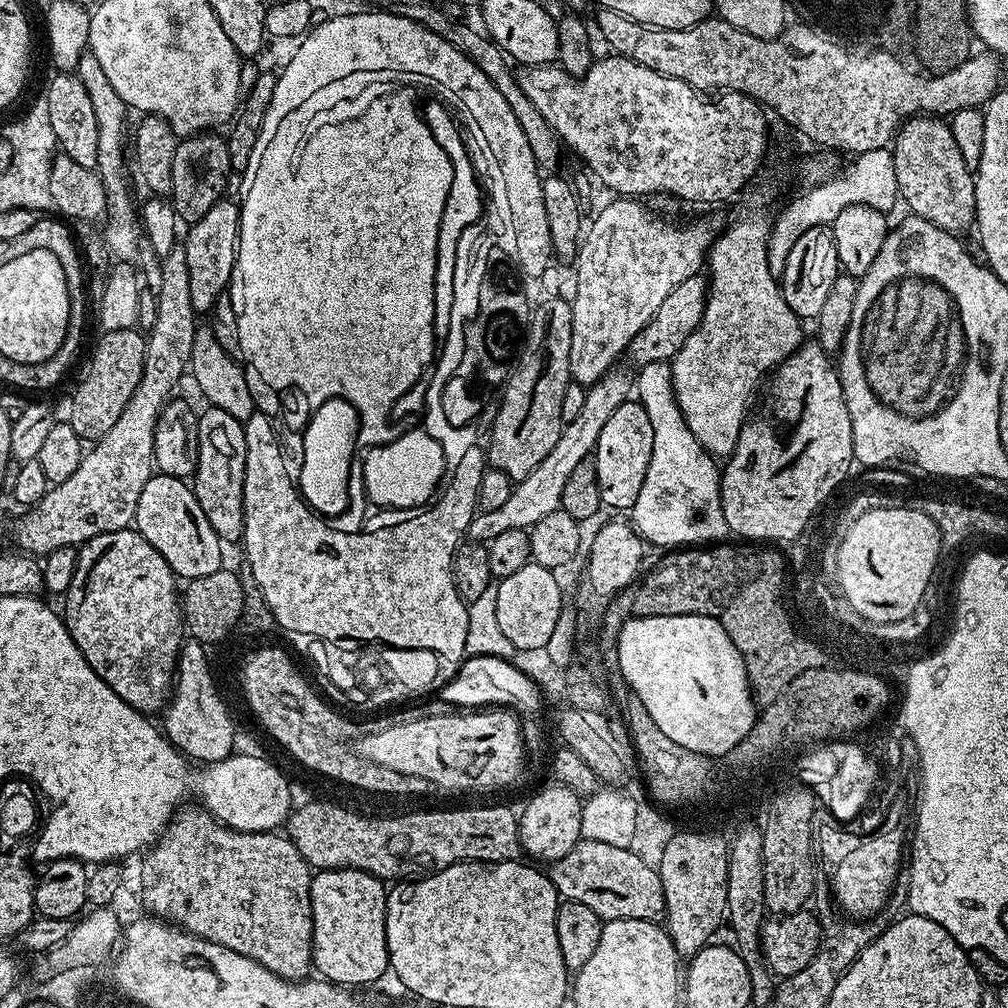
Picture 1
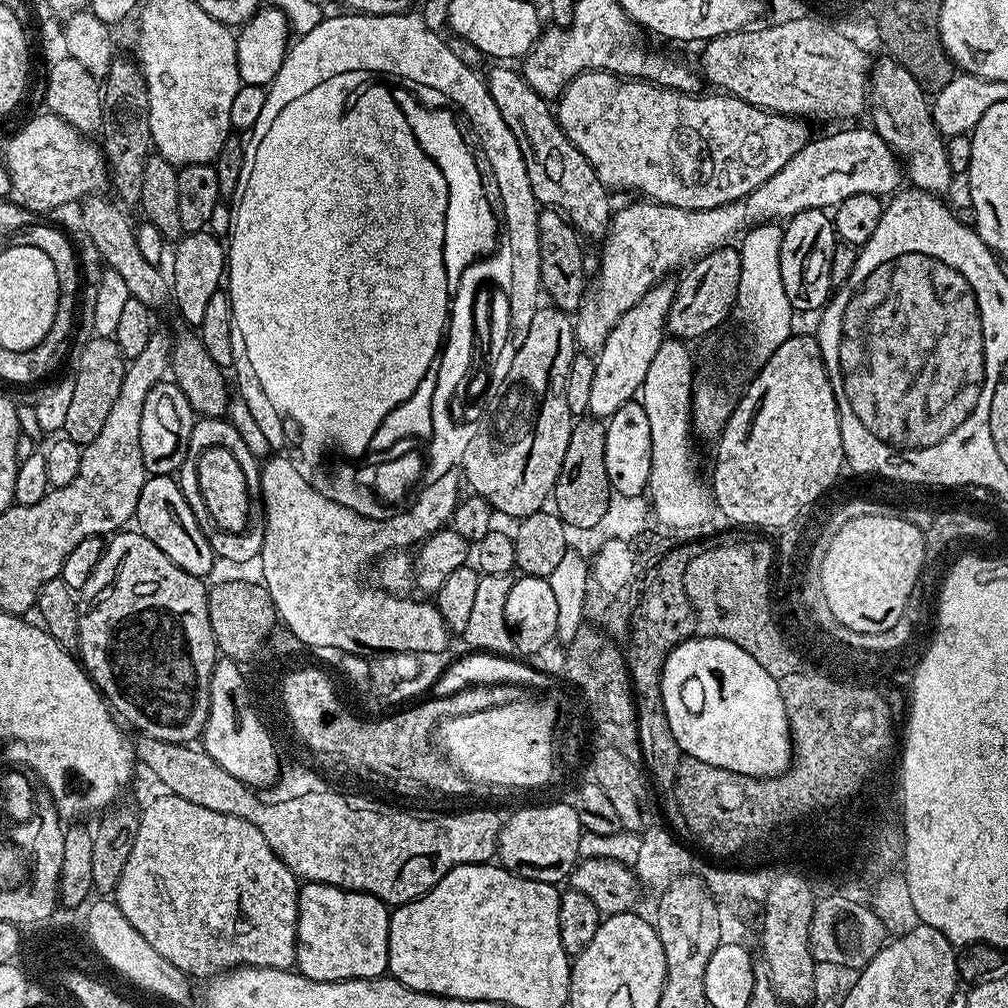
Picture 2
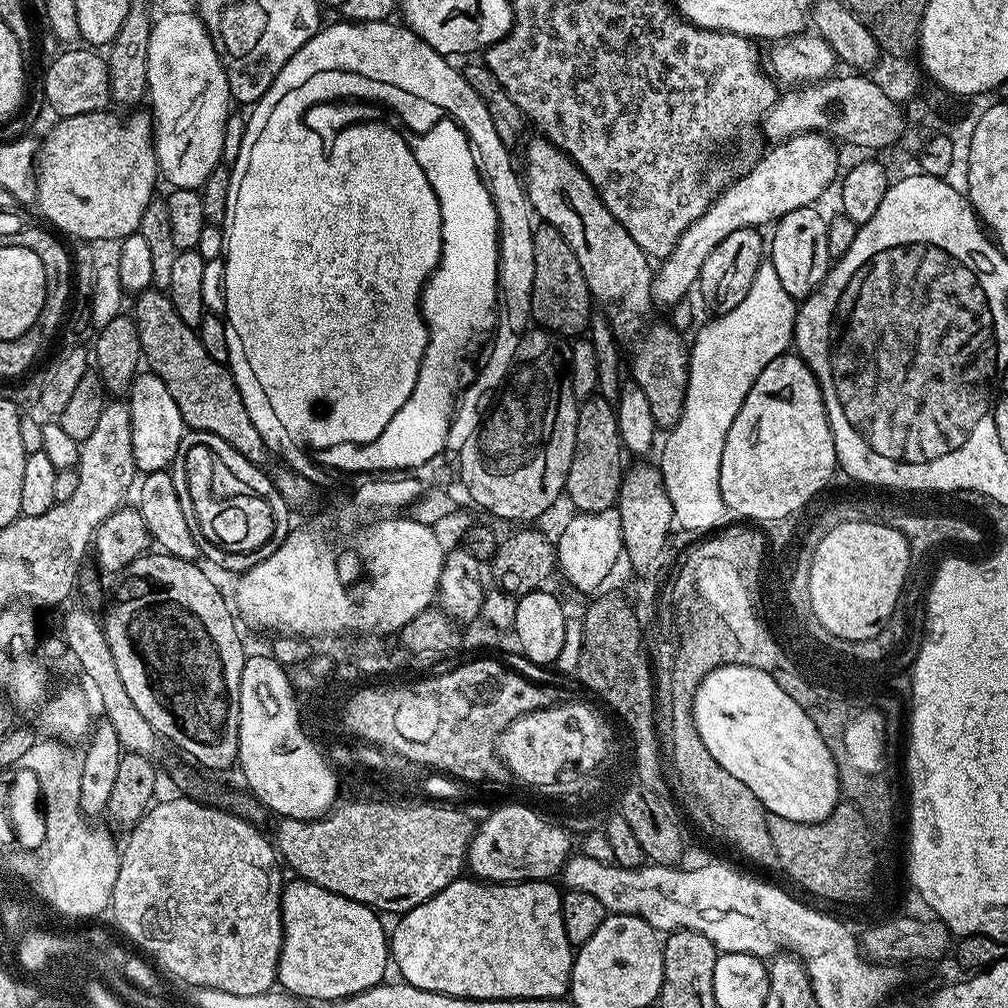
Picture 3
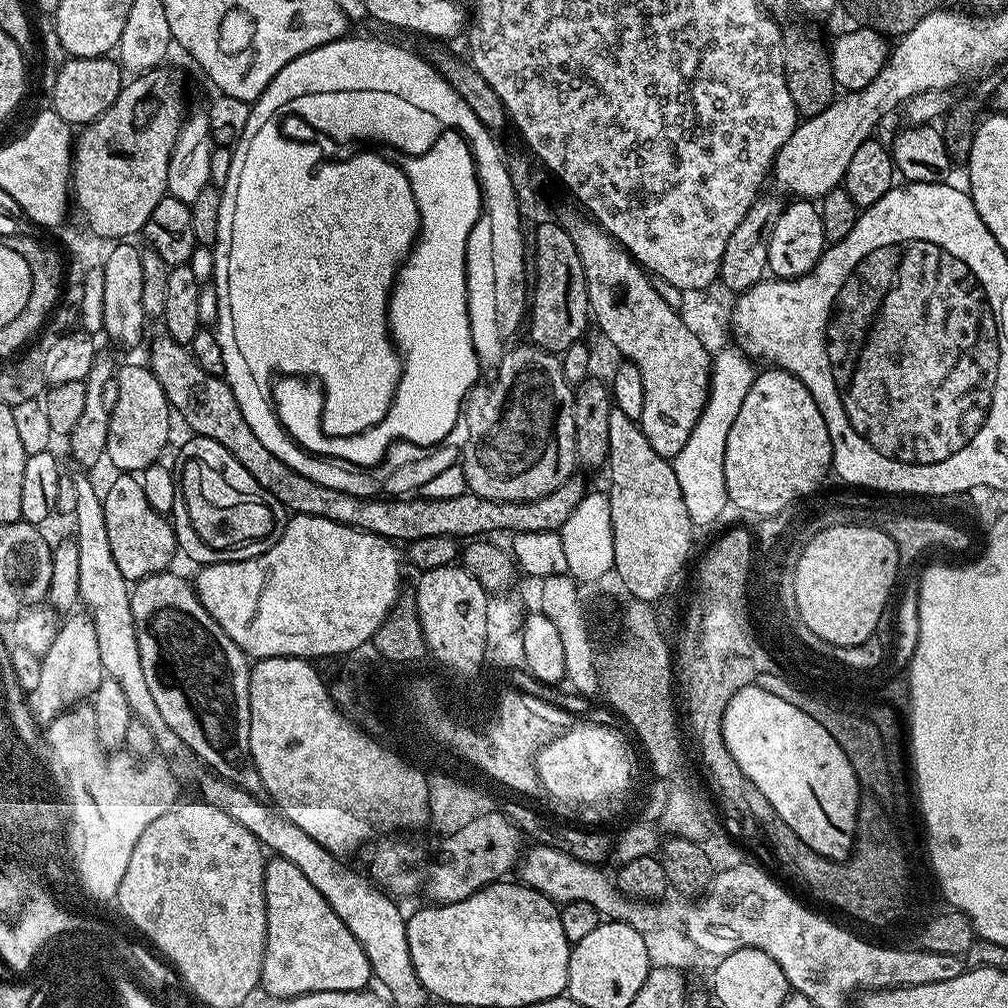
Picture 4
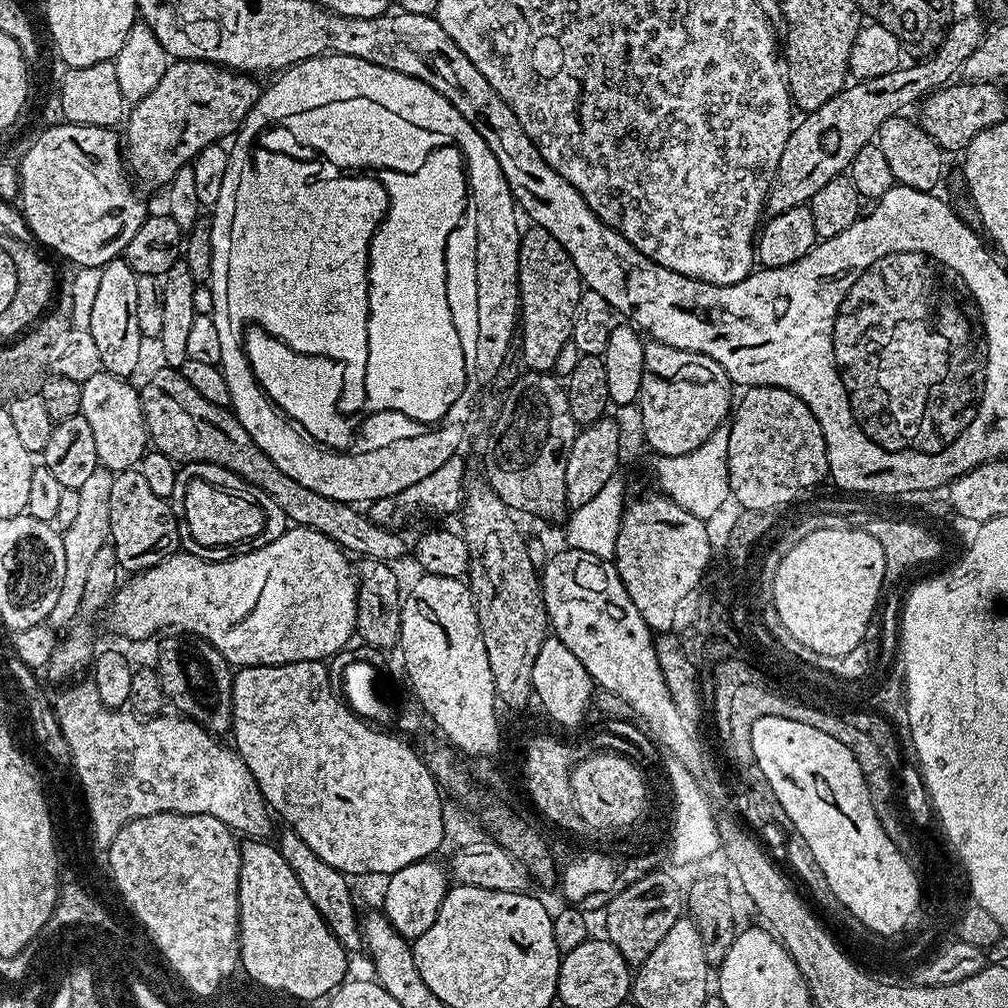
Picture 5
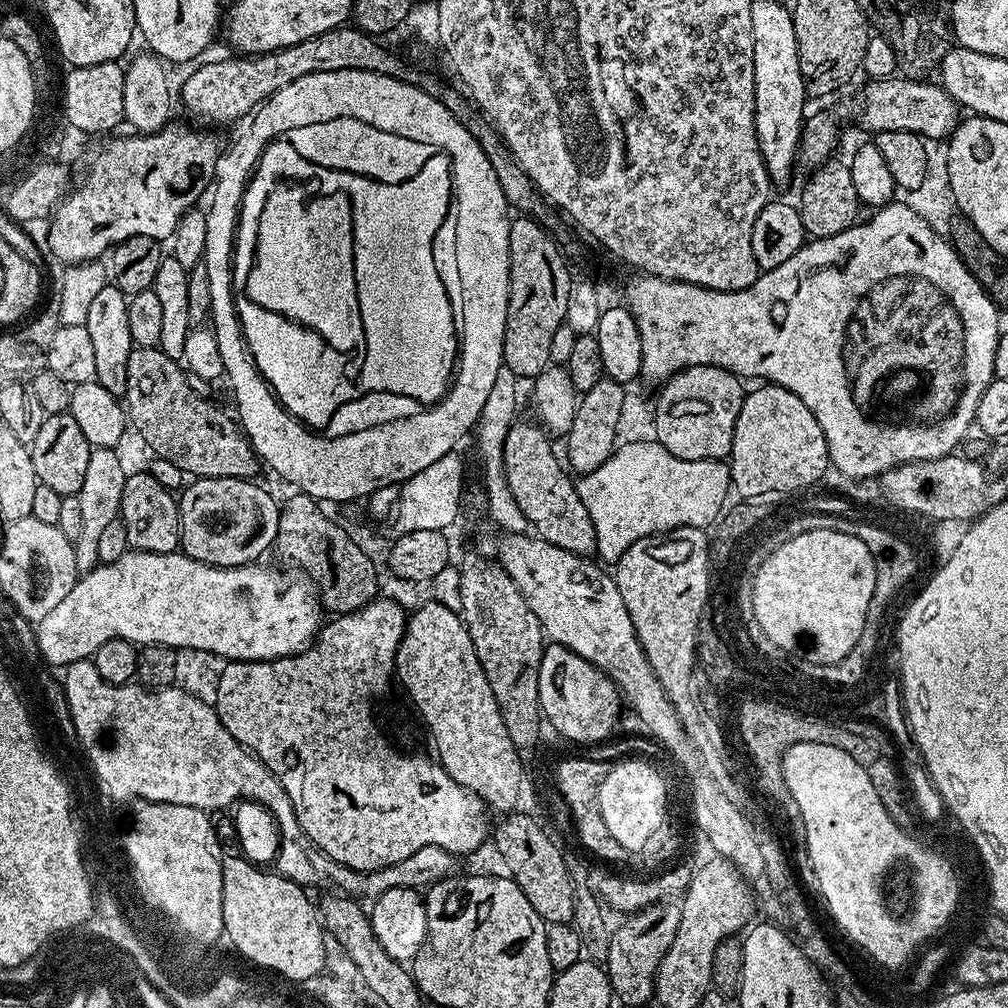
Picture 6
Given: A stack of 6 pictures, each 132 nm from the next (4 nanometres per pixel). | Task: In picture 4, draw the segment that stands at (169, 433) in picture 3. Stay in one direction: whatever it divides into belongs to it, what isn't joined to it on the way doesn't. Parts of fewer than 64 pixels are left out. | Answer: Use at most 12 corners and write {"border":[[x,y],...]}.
{"border":[[151,367],[119,369],[105,459],[120,474],[157,463],[170,405]]}

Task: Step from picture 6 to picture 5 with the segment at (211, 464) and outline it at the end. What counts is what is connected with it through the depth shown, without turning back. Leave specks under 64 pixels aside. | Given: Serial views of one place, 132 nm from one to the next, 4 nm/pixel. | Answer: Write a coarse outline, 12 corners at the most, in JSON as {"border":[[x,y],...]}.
{"border":[[166,367],[139,393],[149,441],[274,497],[293,525],[393,563],[397,531],[283,475],[231,409]]}

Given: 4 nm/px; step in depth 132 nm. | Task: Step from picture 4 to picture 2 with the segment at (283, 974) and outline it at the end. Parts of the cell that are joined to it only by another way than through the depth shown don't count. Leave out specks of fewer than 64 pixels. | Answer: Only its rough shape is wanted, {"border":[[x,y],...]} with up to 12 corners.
{"border":[[299,889],[296,962],[318,982],[388,972],[389,905]]}

